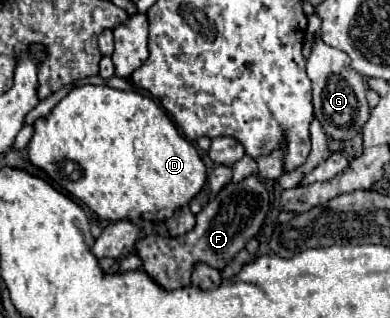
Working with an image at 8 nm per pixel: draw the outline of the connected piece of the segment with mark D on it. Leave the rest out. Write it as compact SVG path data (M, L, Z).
M79 86L71 90L47 118L35 120L35 134L29 142L29 160L53 182L85 202L97 216L117 220L167 220L177 208L187 206L205 186L207 170L195 146L179 134L165 110L141 92L123 92L101 86Z

